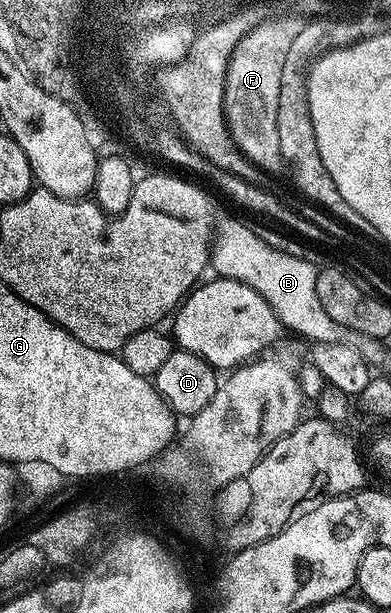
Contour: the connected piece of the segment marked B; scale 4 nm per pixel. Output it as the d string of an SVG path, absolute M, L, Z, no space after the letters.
M225 223L220 227L221 243L211 249L211 267L219 277L223 279L233 279L243 281L246 285L252 286L258 293L272 306L274 313L278 316L283 327L296 334L304 336L314 344L318 343L342 343L351 344L354 348L362 350L367 347L368 341L366 337L361 336L356 330L348 330L344 326L340 326L336 322L332 322L332 318L328 318L328 314L324 314L324 306L320 306L320 298L316 295L316 278L320 271L319 265L312 262L304 262L303 259L292 258L288 254L280 254L268 246L267 242L261 242L255 235L248 233L239 224Z

